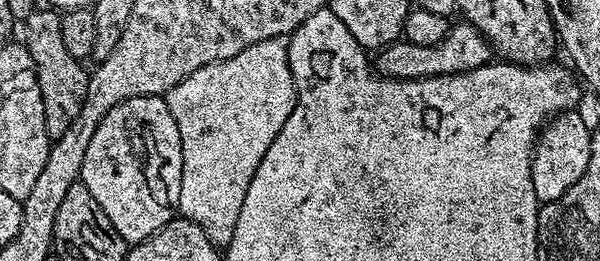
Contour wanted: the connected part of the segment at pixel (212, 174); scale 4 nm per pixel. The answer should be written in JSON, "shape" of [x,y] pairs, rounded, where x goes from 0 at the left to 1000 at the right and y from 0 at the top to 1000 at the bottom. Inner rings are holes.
{"shape":[[[473,138],[440,146],[440,161],[427,161],[427,176],[413,176],[387,222],[320,268],[273,372],[303,533],[295,824],[327,851],[355,935],[387,927],[420,667],[427,667],[427,636],[447,590],[447,559],[453,559],[497,387],[487,253],[480,245],[482,172]]]}

